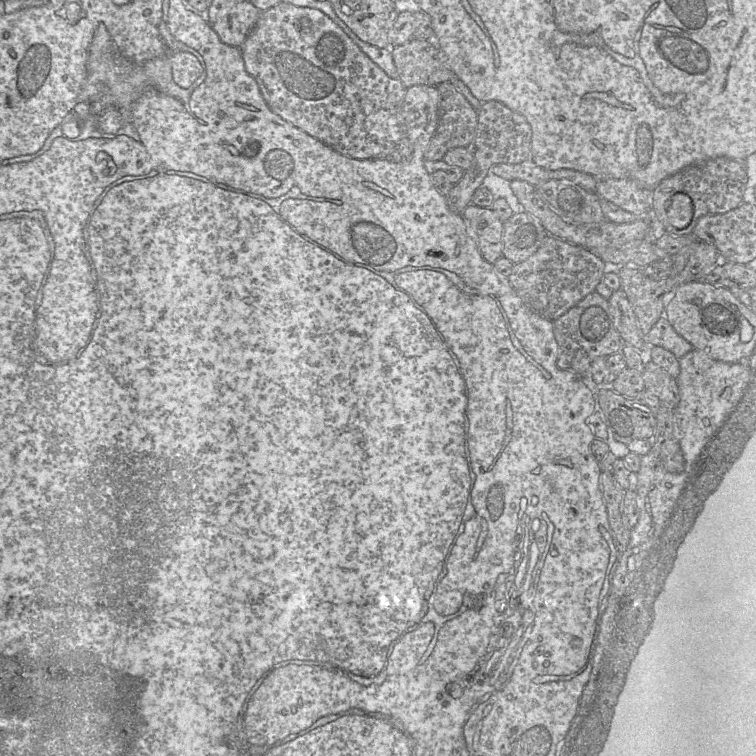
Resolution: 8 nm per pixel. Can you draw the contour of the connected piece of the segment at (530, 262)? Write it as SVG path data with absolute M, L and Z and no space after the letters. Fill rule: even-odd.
M547 235L534 254L514 264L508 280L531 309L554 321L595 291L604 272L606 263L594 251Z

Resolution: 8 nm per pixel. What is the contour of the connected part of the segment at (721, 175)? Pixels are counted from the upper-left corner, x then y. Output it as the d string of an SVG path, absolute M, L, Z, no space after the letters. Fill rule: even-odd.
M716 156L698 161L663 179L653 188L652 215L661 222L667 234L691 236L699 218L722 214L738 207L744 201L746 183L747 171L743 159ZM676 193L688 195L693 205L691 222L683 229L674 228L667 216L667 203Z

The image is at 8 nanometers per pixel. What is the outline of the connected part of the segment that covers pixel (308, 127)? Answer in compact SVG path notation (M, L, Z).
M279 4L262 11L239 47L245 69L256 81L268 107L282 119L335 151L356 159L386 159L405 135L403 103L406 87L389 77L352 39L319 9Z

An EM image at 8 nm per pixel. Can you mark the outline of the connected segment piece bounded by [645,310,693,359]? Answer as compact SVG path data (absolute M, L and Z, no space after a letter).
M665 310L645 338L646 347L663 347L672 352L677 359L682 358L693 349L692 344L679 335L671 326L665 314Z

